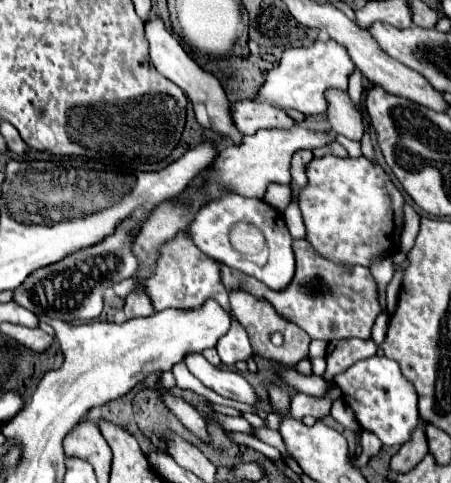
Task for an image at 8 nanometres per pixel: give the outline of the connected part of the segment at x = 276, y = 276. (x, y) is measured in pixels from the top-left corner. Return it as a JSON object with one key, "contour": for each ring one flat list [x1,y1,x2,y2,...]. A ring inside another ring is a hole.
{"contour":[[226,193,222,195,218,201,210,201,208,205,204,205,204,209,200,209,200,213,196,213,196,221,192,221,190,225,190,237,192,237,192,243,208,257,232,267,232,269,238,269,250,277,256,277,258,281,262,281,264,285,268,285,270,289,284,289,288,285,288,281,292,281,294,277,294,253,292,253,292,235,282,219,282,215,270,207,264,199,256,199,256,197,244,197,244,195,238,195,238,193],[240,221,248,221,252,225,256,225,264,237,266,237,266,243,268,243,268,261,266,265,256,265,256,263,250,263,240,251,236,251,230,241,228,241,228,233,230,229,240,223]]}

